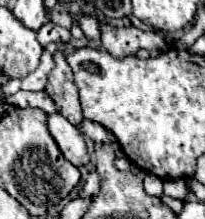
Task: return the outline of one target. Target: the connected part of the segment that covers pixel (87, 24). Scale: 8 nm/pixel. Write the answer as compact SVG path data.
M78 16L78 24L84 32L86 38L90 40L98 40L100 38L100 28L98 28L98 20L92 16Z

